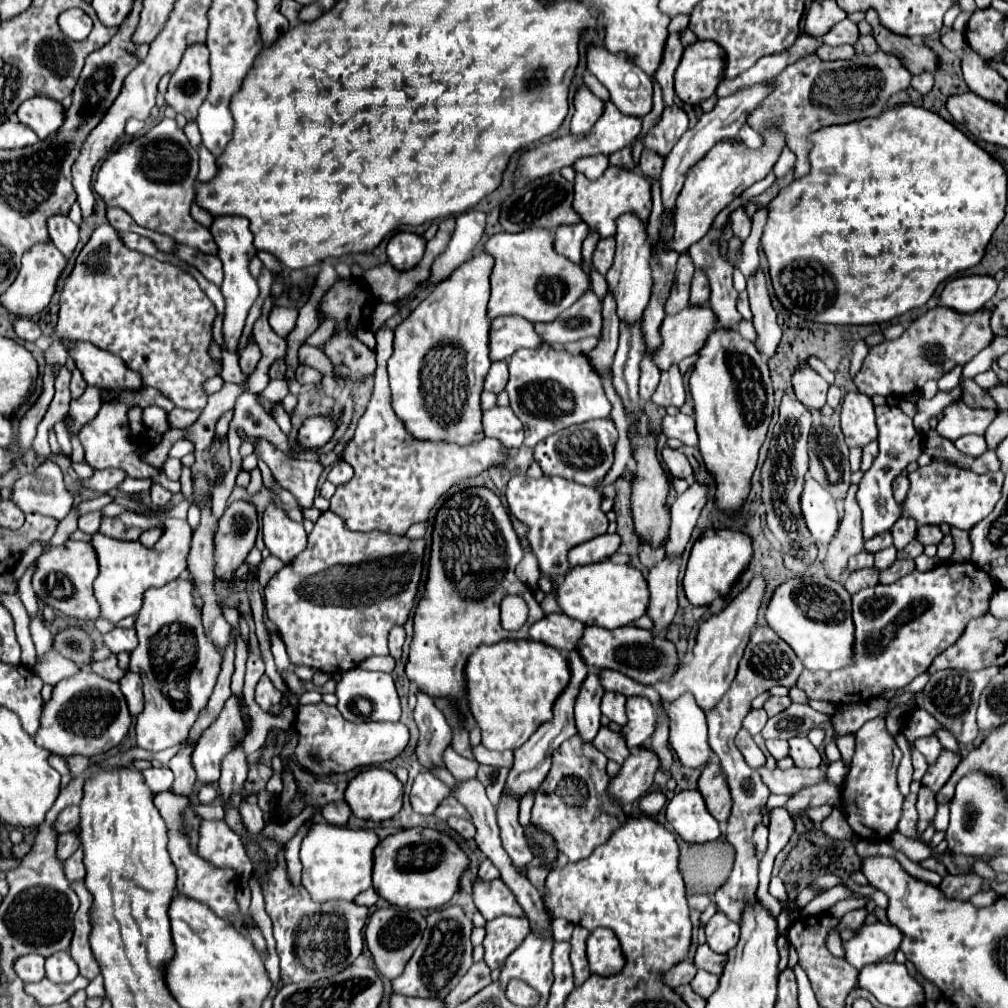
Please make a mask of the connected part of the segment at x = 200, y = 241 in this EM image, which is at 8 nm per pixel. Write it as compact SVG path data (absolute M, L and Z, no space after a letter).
M162 119L146 135L122 145L118 151L108 155L108 159L102 163L102 167L98 171L94 189L104 197L104 201L110 207L124 209L140 227L146 227L146 229L152 229L158 233L166 233L172 239L176 239L176 243L194 247L202 253L218 255L218 247L212 239L210 229L200 225L198 221L194 221L190 215L190 203L194 201L196 177L198 177L198 153L196 153L196 149L190 147L184 131L178 129L174 119Z

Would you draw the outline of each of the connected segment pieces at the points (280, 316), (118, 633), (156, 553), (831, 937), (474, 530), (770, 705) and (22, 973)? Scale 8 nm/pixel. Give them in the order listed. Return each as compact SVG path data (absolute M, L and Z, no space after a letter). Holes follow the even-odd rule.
M274 307L270 313L270 327L280 335L280 337L288 337L290 331L296 325L296 317L298 311L296 309L286 309L286 307Z
M114 627L110 633L104 635L104 643L110 647L112 653L120 653L120 651L132 651L138 645L136 639L136 631L134 629L122 629L122 627Z
M166 519L166 531L154 547L144 547L140 541L118 541L94 535L94 547L98 553L100 573L94 581L94 593L102 607L102 617L118 623L128 615L136 615L142 607L142 595L148 587L162 587L176 579L186 569L186 555L190 549L192 529L188 521Z
M830 929L828 931L828 937L826 937L826 947L832 955L836 957L844 957L844 951L842 951L842 941L840 941L840 935L836 929Z
M472 487L472 489L464 489L462 493L456 493L456 495L454 495L452 499L448 499L448 501L444 501L444 505L440 507L440 511L438 511L438 515L436 515L436 523L434 523L432 555L430 555L430 575L428 575L428 583L426 583L426 593L424 593L424 597L420 599L420 603L418 603L418 607L416 607L416 613L414 613L414 637L412 637L412 645L410 645L410 659L408 659L408 665L406 665L406 677L418 687L418 691L424 691L426 695L432 695L434 699L450 699L450 701L454 701L458 707L464 709L464 707L466 707L466 663L468 663L468 657L478 649L478 645L482 645L482 643L492 645L492 643L498 643L500 639L512 639L512 637L516 637L516 639L526 639L526 637L528 637L528 627L530 627L532 623L536 623L538 619L544 617L540 605L534 601L532 591L514 575L514 567L522 561L522 557L524 557L524 549L522 549L522 545L520 545L520 539L518 539L518 535L516 535L516 531L514 531L514 527L512 527L512 521L510 521L510 515L508 515L506 507L500 503L500 497L498 497L496 493L492 493L492 491L484 489L484 487ZM510 593L524 597L524 601L526 601L528 607L530 607L528 621L526 621L524 627L518 629L518 631L506 631L506 629L502 629L502 625L500 625L500 601L502 601L502 597L506 597L506 595L510 595Z
M770 697L766 703L764 703L764 711L768 713L768 717L772 717L772 715L778 715L780 711L784 711L784 707L788 707L788 703L792 703L790 701L790 697Z
M24 955L14 963L14 969L18 973L18 977L26 983L34 983L34 981L42 981L46 977L44 971L44 957L42 955Z

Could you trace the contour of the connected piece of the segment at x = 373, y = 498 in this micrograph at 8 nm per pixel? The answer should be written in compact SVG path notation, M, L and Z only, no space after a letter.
M382 325L376 331L376 361L378 361L378 369L374 373L374 391L372 391L372 399L364 411L364 415L358 421L354 439L350 441L350 445L344 451L344 459L354 467L354 477L352 481L348 481L346 485L336 487L334 497L330 499L330 511L334 511L336 515L340 515L346 521L346 527L352 531L384 531L384 533L396 533L396 535L404 535L408 531L408 527L412 523L418 521L426 521L430 517L430 511L446 497L446 493L460 481L466 479L474 479L480 473L498 467L502 463L508 461L508 451L504 445L496 443L496 439L482 439L480 443L472 443L468 447L458 447L454 443L428 443L428 441L418 441L412 439L404 425L400 423L400 419L396 417L396 413L390 407L390 389L388 389L388 375L386 375L386 361L392 355L392 339L394 333L390 327Z

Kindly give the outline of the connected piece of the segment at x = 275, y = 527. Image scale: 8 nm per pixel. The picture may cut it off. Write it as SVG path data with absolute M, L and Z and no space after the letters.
M268 505L262 521L262 535L270 555L278 557L284 565L292 563L306 547L306 531L302 523L288 519L288 515L274 505Z

